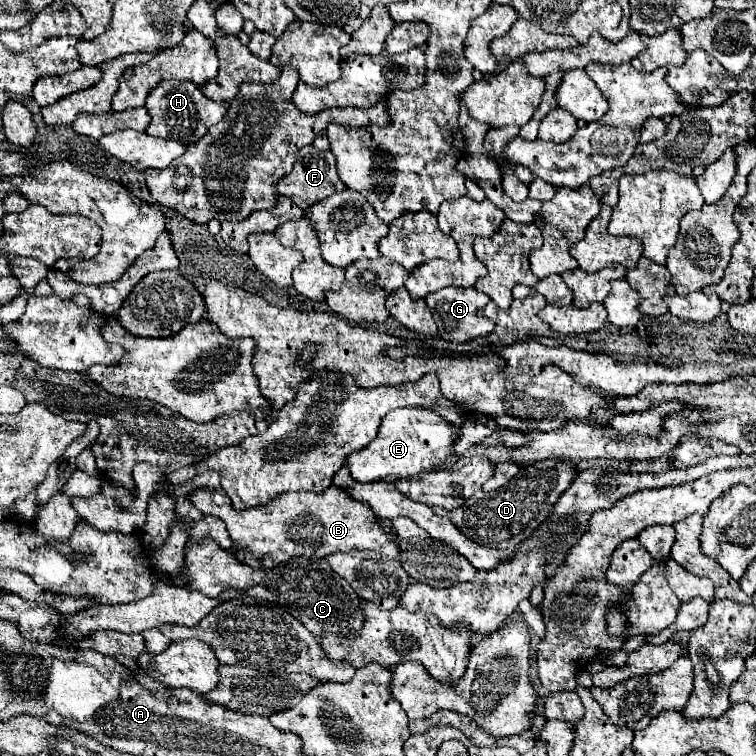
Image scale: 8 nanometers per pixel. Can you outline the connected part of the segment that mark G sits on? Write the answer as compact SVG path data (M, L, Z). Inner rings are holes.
M446 288L446 290L438 290L434 294L428 294L424 300L438 324L438 334L444 340L470 342L472 338L486 336L496 328L496 324L492 320L488 320L480 314L480 310L490 302L490 298L474 288Z

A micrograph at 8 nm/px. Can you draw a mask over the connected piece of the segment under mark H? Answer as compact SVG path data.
M168 80L162 82L146 100L148 114L152 116L150 126L146 128L146 134L160 136L166 140L176 140L182 144L192 144L198 138L202 138L210 126L214 126L228 110L228 102L214 102L202 94L200 88L192 82L182 80Z

